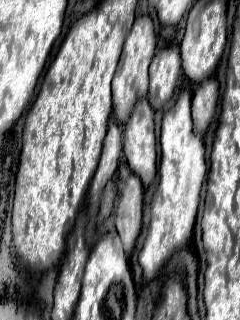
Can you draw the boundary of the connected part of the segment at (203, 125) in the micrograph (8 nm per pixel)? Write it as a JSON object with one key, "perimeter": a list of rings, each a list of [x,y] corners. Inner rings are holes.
{"perimeter":[[[213,77],[201,83],[193,93],[193,129],[201,131],[201,135],[205,135],[211,125],[211,119],[217,109],[217,99],[219,85]]]}

